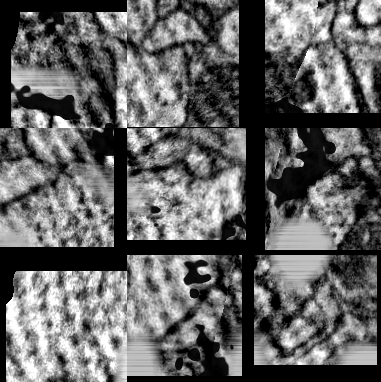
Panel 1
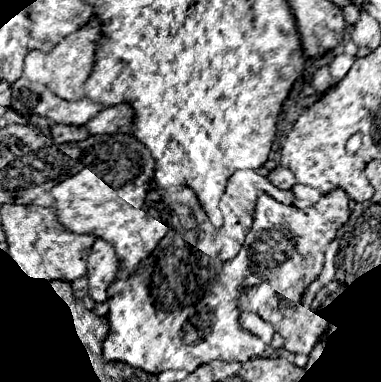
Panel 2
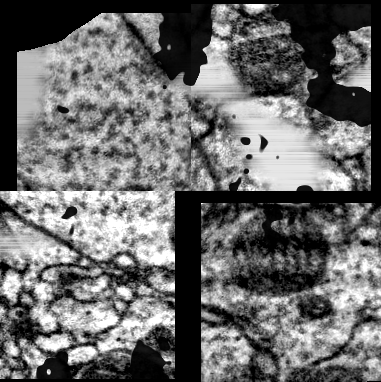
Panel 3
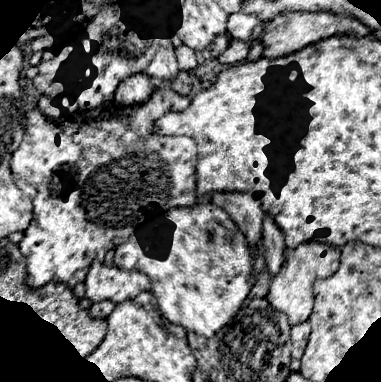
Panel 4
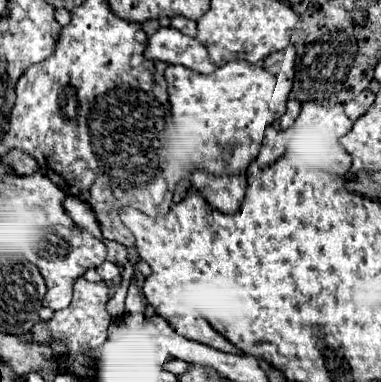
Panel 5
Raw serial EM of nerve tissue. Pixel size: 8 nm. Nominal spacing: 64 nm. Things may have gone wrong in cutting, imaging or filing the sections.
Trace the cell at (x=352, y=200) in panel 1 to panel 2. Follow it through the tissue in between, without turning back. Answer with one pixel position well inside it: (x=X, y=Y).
(x=285, y=249)

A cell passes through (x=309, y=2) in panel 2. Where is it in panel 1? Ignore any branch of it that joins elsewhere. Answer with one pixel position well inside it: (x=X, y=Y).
(x=210, y=324)

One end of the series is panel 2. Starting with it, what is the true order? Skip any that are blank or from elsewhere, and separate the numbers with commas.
2, 4, 5, 3, 1

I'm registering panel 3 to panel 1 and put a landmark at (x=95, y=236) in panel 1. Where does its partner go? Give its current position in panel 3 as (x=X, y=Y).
(x=115, y=154)

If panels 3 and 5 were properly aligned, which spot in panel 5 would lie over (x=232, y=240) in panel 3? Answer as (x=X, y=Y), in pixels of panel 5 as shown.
(x=156, y=186)

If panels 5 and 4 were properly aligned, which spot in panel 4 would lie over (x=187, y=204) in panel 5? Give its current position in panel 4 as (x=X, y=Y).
(x=214, y=169)

